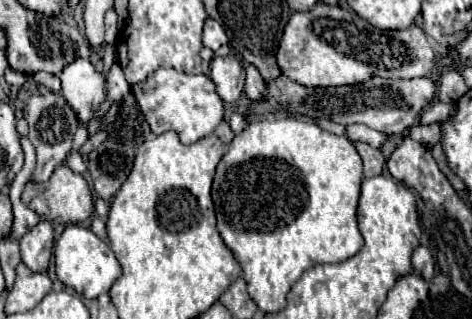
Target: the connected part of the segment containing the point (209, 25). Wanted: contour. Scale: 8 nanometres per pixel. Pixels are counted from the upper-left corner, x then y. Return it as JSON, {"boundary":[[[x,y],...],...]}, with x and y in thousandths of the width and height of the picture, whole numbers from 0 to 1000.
{"boundary":[[[439,56],[434,63],[434,82],[430,82],[430,144],[447,150],[451,163],[464,157],[472,138],[481,138],[481,107],[477,94],[468,88],[464,69],[456,69],[451,56]]]}

